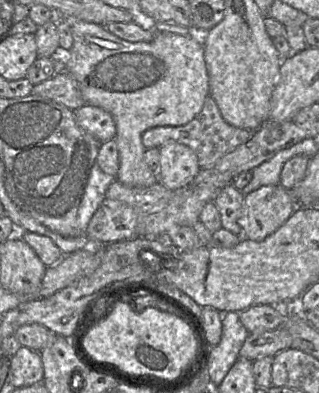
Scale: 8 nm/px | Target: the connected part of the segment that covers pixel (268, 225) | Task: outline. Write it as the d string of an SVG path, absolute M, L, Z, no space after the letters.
M281 185L262 186L244 196L241 227L244 237L262 241L292 215L297 203L290 191Z

